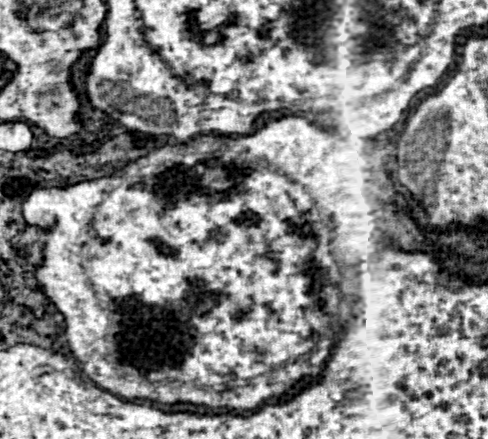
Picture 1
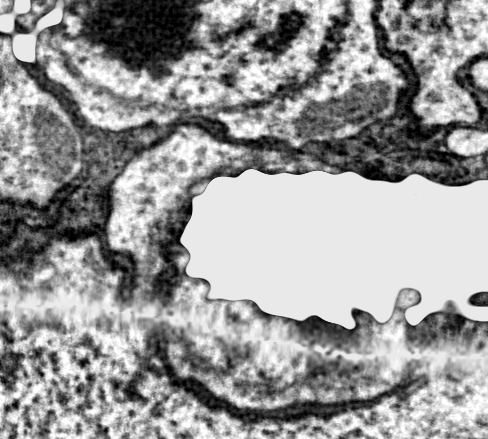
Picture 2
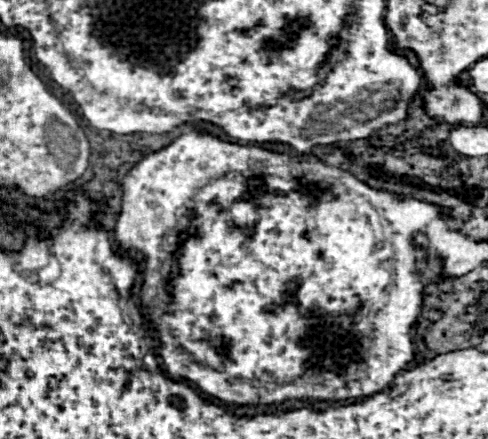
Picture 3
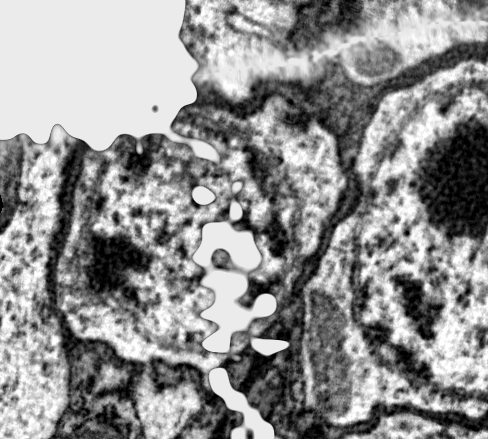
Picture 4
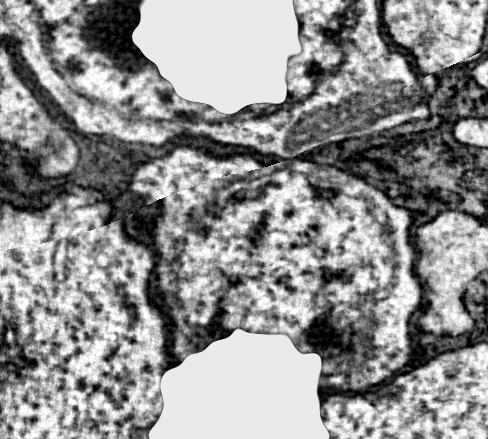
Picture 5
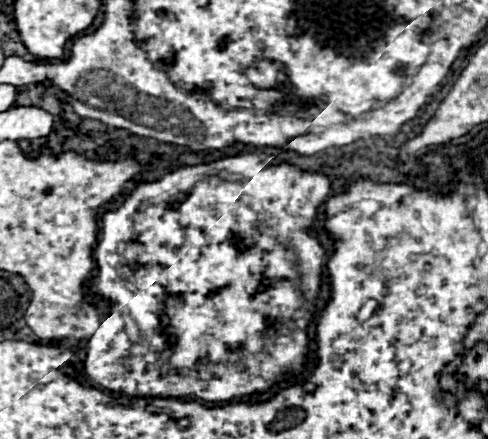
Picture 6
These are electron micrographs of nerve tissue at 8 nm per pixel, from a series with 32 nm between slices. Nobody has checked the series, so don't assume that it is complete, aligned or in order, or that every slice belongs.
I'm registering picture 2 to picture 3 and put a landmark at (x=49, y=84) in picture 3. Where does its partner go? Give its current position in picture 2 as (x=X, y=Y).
(x=42, y=84)

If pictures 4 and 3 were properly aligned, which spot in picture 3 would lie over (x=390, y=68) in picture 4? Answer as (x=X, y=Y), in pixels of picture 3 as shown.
(x=64, y=126)

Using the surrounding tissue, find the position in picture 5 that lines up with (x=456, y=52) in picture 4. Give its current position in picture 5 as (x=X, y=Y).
(x=23, y=71)

